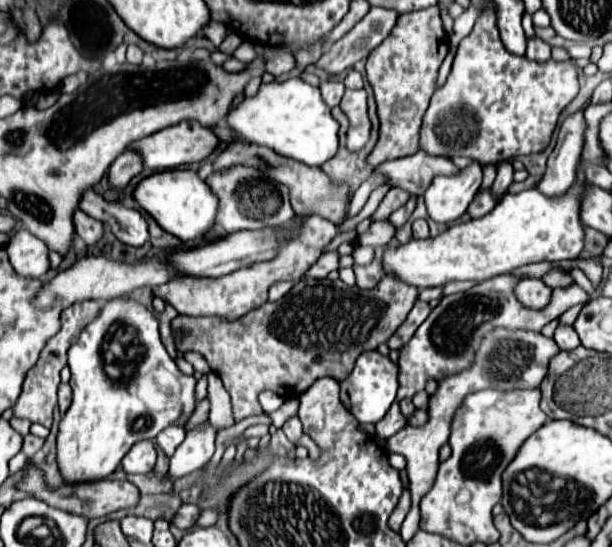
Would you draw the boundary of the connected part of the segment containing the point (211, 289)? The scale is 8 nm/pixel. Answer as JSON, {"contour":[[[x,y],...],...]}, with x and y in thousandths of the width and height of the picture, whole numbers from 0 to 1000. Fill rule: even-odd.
{"contour":[[[510,395],[510,402],[500,402],[490,417],[490,428],[484,435],[471,435],[464,453],[458,453],[458,464],[448,475],[422,479],[405,490],[392,490],[379,501],[359,505],[359,508],[288,508],[278,519],[268,519],[252,530],[252,541],[261,541],[275,548],[291,574],[304,578],[356,578],[363,585],[389,585],[392,578],[405,574],[408,567],[422,563],[435,552],[438,527],[454,512],[474,512],[487,516],[493,501],[523,472],[529,453],[546,439],[552,420],[542,420],[542,410],[526,395]]]}

